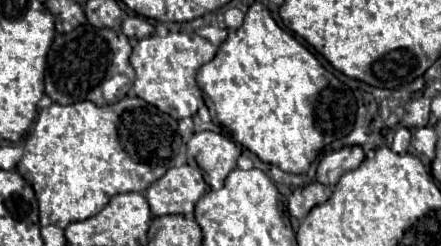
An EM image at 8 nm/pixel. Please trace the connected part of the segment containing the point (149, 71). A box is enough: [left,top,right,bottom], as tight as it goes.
[130,33,216,117]

